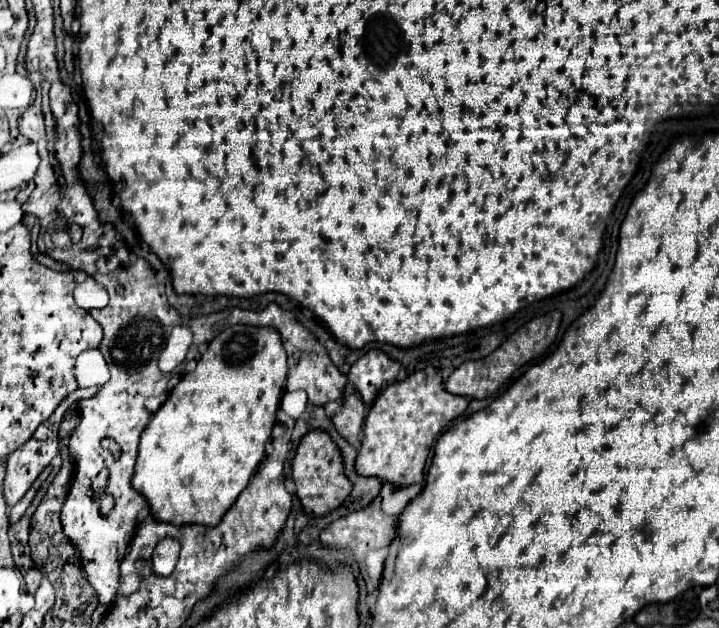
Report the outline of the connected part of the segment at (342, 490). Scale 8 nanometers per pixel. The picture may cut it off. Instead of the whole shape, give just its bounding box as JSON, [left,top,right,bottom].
[291,429,351,515]

